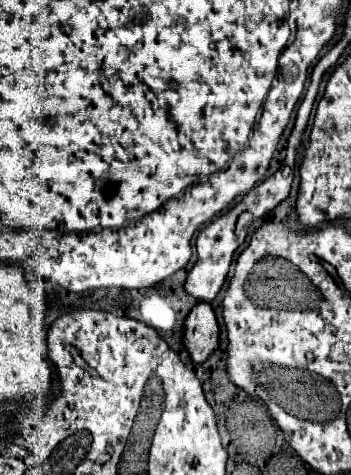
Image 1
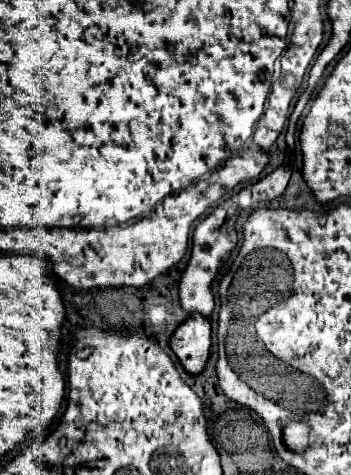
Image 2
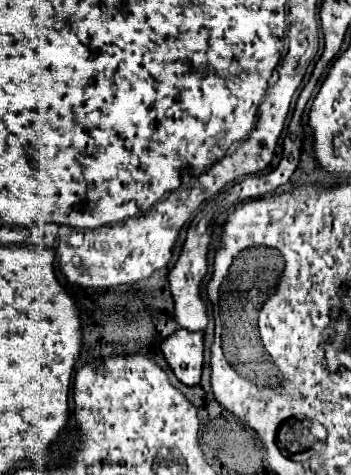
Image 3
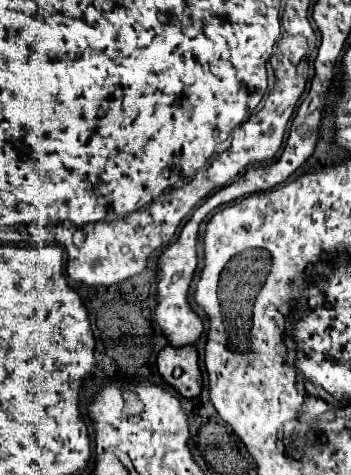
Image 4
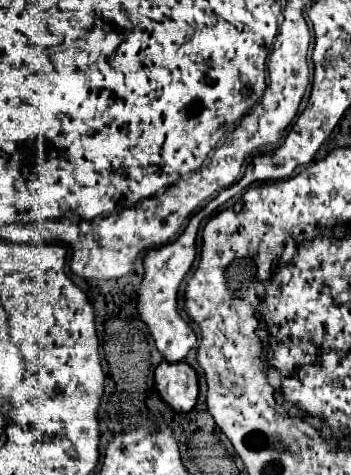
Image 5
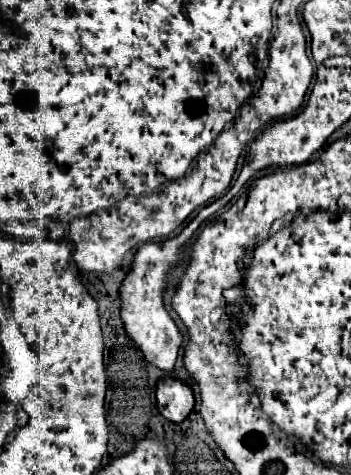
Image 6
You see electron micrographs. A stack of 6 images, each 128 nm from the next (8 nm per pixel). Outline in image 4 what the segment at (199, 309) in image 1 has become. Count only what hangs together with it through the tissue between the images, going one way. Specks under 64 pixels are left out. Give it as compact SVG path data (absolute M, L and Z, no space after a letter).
M166 346L156 360L158 372L166 384L170 384L184 398L192 400L202 390L202 374L198 368L198 356L192 348Z

